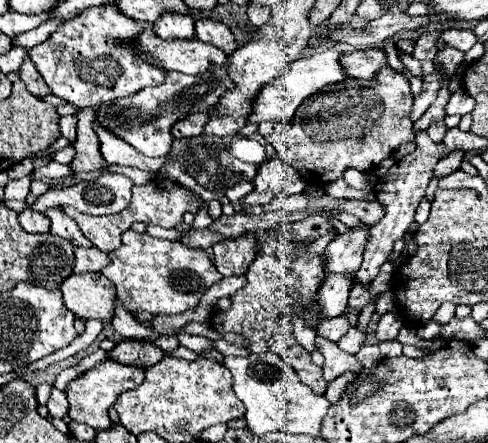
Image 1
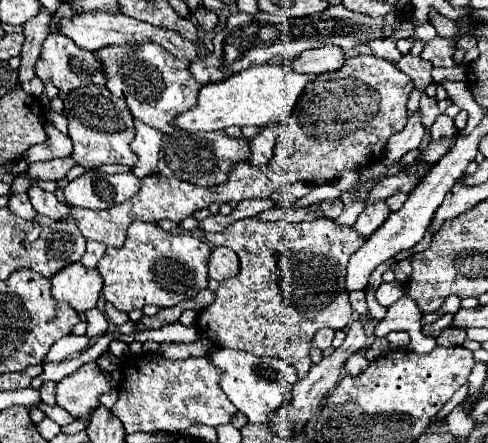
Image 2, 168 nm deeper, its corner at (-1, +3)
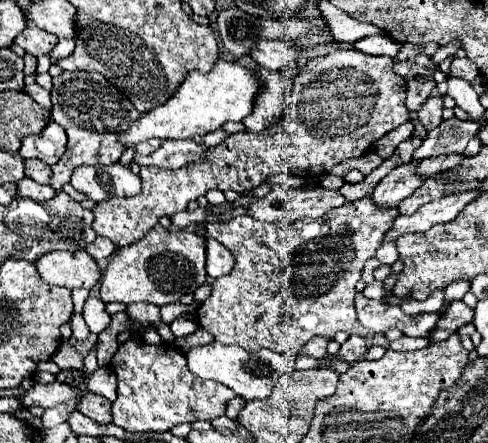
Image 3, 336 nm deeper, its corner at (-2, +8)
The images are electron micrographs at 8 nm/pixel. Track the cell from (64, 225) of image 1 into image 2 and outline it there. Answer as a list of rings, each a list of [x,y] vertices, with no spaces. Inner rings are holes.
[[[29,187],[27,195],[29,195],[29,201],[31,201],[33,209],[37,213],[41,213],[41,215],[47,215],[47,217],[51,217],[55,221],[69,215],[69,207],[59,203],[55,193],[49,193],[49,191],[41,189],[41,187]]]

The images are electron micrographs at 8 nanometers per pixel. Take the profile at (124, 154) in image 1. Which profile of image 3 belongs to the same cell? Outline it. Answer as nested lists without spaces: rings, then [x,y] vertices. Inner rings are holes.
[[[62,72],[60,78],[54,78],[52,90],[52,120],[58,122],[68,134],[68,146],[64,156],[58,164],[52,166],[52,180],[50,186],[60,190],[72,176],[72,170],[78,166],[92,166],[92,164],[116,164],[122,152],[126,150],[124,144],[118,144],[118,136],[138,120],[138,112],[132,102],[112,86],[102,74],[98,72]]]

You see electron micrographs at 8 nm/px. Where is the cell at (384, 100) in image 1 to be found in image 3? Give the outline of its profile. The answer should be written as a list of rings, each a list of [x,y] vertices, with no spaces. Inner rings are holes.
[[[354,48],[308,60],[294,78],[294,100],[278,126],[260,134],[230,134],[220,146],[208,150],[202,164],[188,164],[178,170],[142,168],[142,192],[138,196],[106,200],[92,208],[94,232],[110,238],[116,246],[128,246],[144,238],[162,216],[186,210],[190,200],[198,200],[210,190],[250,194],[270,176],[288,172],[302,178],[318,178],[336,164],[366,154],[376,140],[410,118],[404,106],[406,80],[394,74],[392,64],[394,60],[388,56],[370,56]]]

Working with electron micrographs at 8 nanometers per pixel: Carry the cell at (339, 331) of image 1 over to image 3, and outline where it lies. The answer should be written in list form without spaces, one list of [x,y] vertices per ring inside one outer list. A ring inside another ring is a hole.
[[[314,336],[314,340],[310,340],[310,342],[302,348],[302,354],[320,358],[320,356],[326,354],[326,346],[328,346],[328,340],[326,340],[324,336]]]

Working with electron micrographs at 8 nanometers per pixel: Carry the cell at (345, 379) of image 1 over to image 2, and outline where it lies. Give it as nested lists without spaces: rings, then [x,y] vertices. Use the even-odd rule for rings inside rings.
[[[355,353],[355,355],[351,355],[351,357],[345,361],[345,373],[347,373],[347,375],[357,375],[357,373],[365,371],[367,365],[369,365],[369,361],[367,361],[363,355]]]

